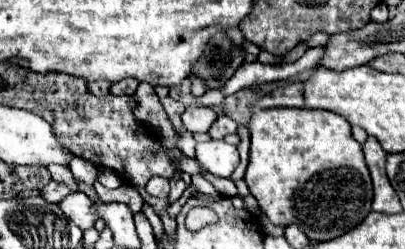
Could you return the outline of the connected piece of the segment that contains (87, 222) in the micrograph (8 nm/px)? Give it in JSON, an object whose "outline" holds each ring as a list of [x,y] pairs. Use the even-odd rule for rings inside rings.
{"outline":[[[72,192],[72,194],[68,194],[58,206],[82,230],[92,228],[94,226],[94,220],[98,218],[96,208],[92,206],[90,198],[84,192]]]}

